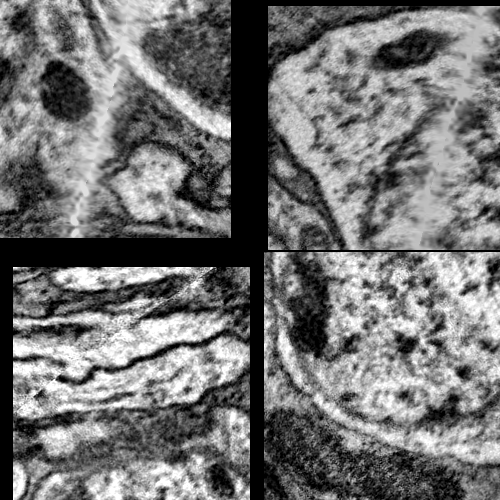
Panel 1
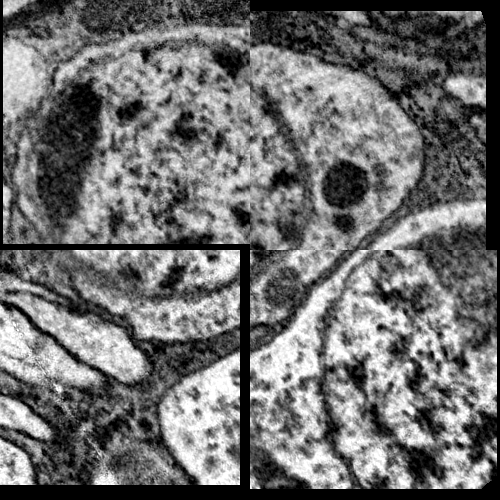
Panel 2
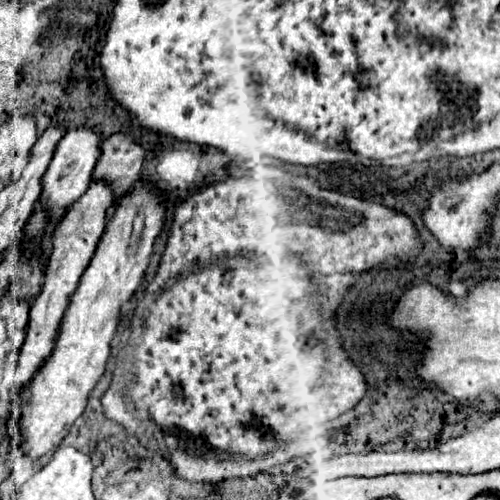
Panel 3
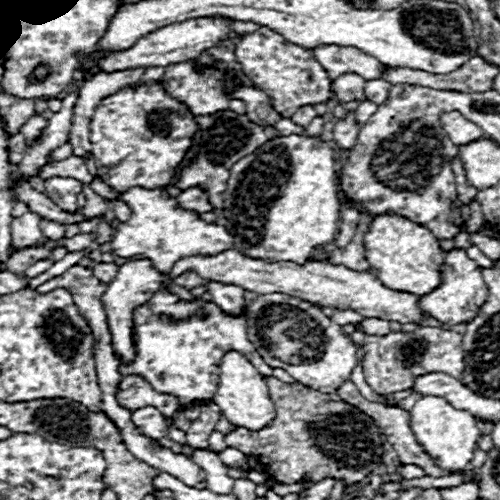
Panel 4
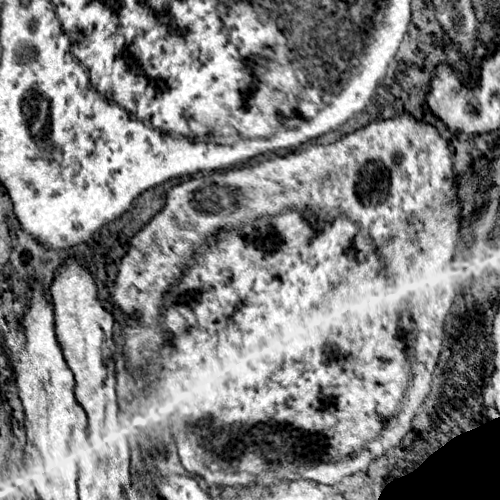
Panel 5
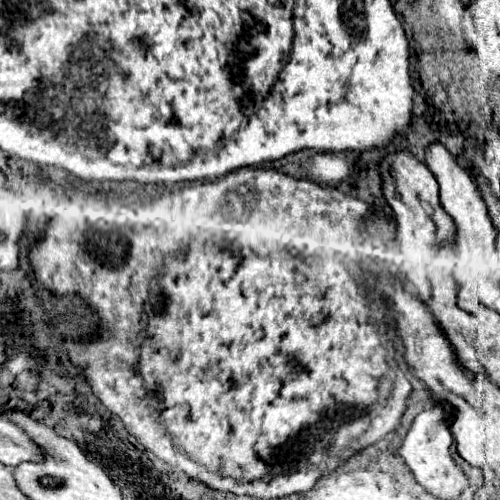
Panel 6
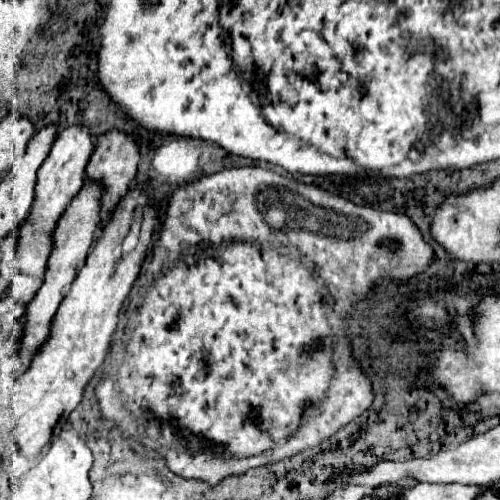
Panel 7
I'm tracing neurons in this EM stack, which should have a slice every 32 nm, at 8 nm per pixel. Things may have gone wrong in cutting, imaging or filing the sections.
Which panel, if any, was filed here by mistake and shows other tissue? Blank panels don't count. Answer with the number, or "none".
4

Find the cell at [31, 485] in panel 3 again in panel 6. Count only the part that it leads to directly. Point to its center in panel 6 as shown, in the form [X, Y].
[426, 445]

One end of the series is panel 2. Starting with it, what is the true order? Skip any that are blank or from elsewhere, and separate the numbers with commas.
2, 5, 1, 6, 7, 3

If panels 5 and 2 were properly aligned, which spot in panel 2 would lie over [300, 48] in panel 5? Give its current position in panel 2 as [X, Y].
[450, 271]

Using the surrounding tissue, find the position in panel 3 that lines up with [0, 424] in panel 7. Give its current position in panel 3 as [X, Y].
[1, 432]

